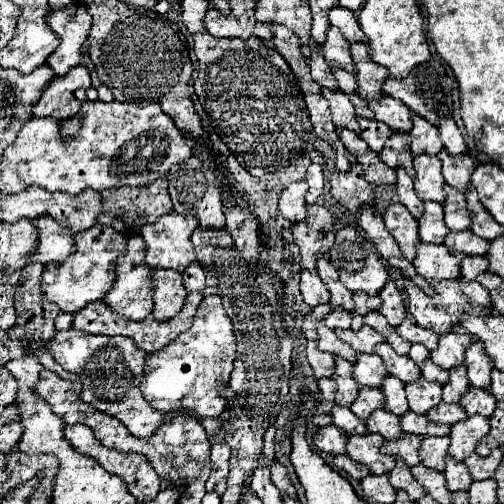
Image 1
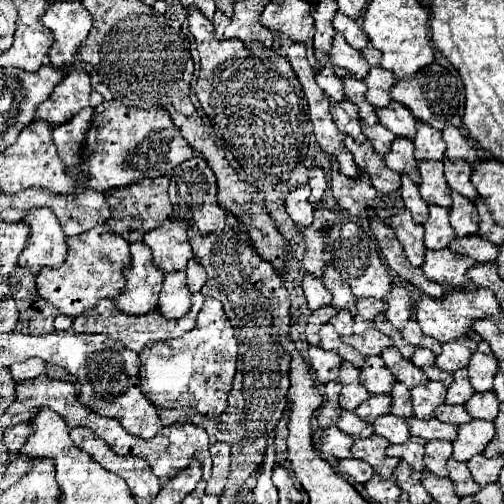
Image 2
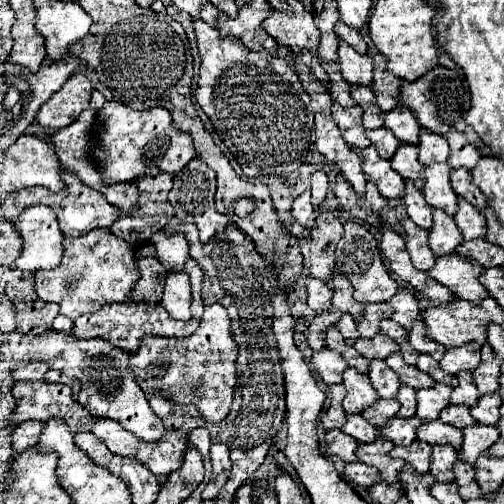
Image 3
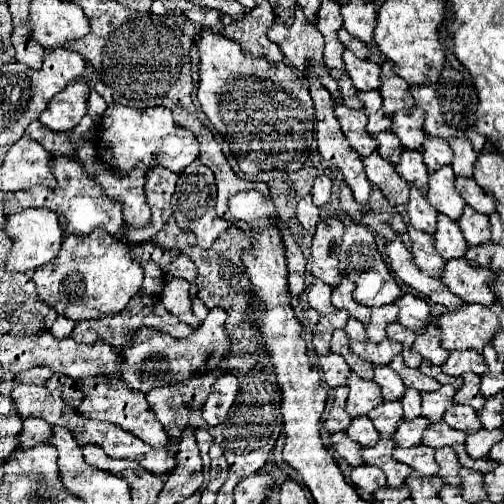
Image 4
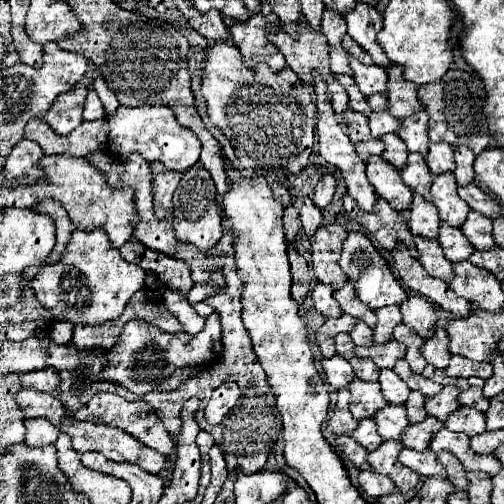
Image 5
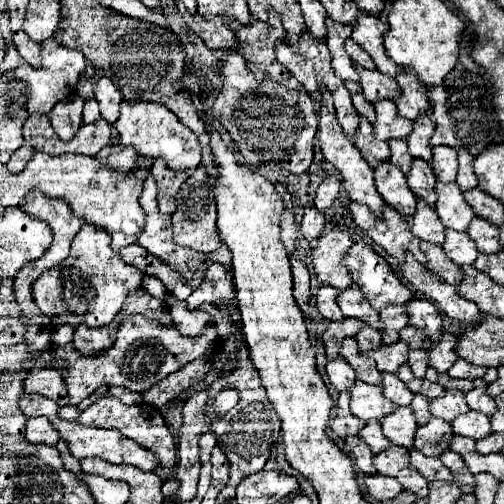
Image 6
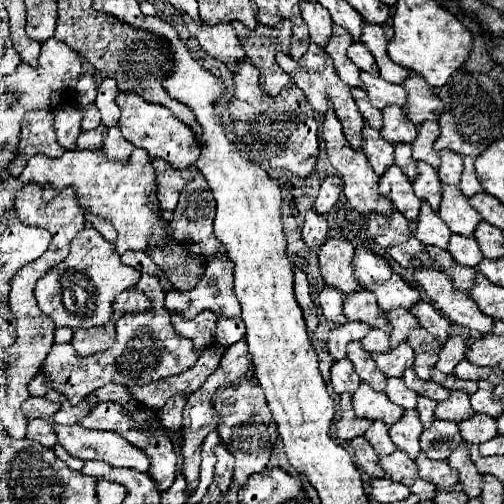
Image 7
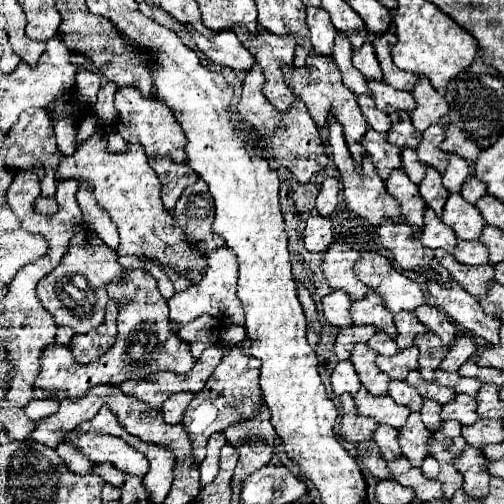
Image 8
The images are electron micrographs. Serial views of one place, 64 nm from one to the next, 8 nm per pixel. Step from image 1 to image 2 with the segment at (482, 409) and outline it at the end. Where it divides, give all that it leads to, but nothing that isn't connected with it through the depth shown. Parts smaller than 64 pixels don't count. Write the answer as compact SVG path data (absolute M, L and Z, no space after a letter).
M474 392L474 396L464 404L468 414L472 418L482 418L482 420L494 420L498 414L498 400L494 392Z

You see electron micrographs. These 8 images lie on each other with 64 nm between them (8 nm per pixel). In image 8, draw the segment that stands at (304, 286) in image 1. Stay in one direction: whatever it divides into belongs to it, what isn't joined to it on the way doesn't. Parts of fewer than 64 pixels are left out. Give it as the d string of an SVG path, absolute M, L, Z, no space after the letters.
M332 290L328 296L322 298L322 312L324 312L324 318L342 328L342 326L350 326L352 324L352 318L350 318L350 308L352 304L352 298L346 294L346 292L340 292L340 290Z

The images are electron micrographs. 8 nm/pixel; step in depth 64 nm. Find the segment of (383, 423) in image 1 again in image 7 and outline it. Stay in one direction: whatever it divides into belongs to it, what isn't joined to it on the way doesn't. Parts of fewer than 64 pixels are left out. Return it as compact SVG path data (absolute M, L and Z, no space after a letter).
M434 420L432 426L420 436L420 448L432 460L446 460L460 442L462 436L456 422L446 420Z

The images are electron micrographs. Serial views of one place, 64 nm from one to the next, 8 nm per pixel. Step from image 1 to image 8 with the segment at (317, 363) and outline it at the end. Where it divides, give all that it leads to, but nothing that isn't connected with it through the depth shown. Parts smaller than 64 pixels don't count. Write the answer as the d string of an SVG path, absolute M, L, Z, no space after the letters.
M344 360L344 362L338 362L334 372L332 372L332 378L330 378L330 384L332 384L332 392L336 396L342 396L344 392L348 394L354 394L360 390L360 380L358 380L358 374L354 370L354 364L350 360Z

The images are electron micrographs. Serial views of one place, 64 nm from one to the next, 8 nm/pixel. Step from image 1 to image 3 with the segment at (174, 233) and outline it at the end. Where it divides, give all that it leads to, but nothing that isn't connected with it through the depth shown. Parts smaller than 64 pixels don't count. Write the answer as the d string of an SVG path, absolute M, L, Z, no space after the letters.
M164 230L156 232L150 244L156 248L156 258L168 272L184 270L190 254L188 254L188 242L182 232L174 232L174 234L168 234Z

